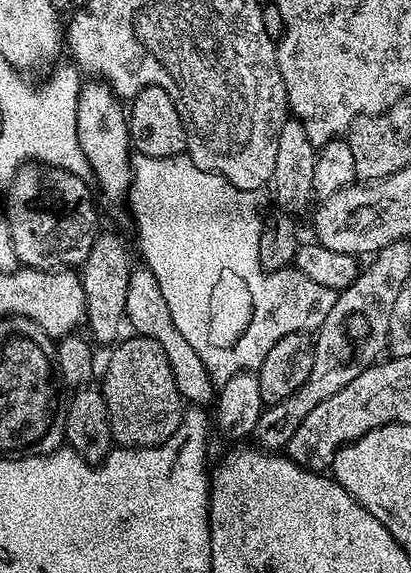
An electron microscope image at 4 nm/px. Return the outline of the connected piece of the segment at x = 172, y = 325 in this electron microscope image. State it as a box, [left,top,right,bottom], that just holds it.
[126,266,216,406]

